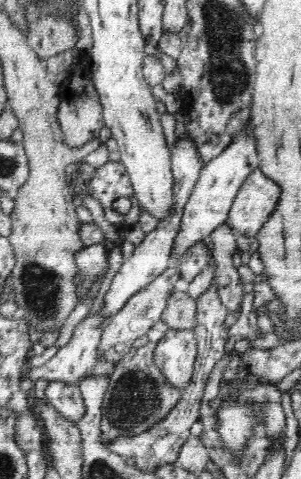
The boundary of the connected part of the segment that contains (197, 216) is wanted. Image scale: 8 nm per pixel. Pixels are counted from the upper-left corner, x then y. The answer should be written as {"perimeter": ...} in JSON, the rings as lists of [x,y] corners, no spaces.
{"perimeter":[[[249,121],[242,132],[233,135],[233,142],[219,156],[202,167],[192,194],[184,204],[181,225],[171,250],[171,260],[178,261],[194,244],[211,236],[211,232],[227,220],[242,183],[253,170],[260,167],[256,140],[251,135],[251,128]]]}

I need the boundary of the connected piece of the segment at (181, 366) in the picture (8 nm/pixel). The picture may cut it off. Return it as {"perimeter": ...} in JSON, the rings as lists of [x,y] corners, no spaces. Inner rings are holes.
{"perimeter":[[[169,328],[154,350],[155,365],[174,388],[181,390],[192,380],[196,358],[196,335],[190,329]]]}

